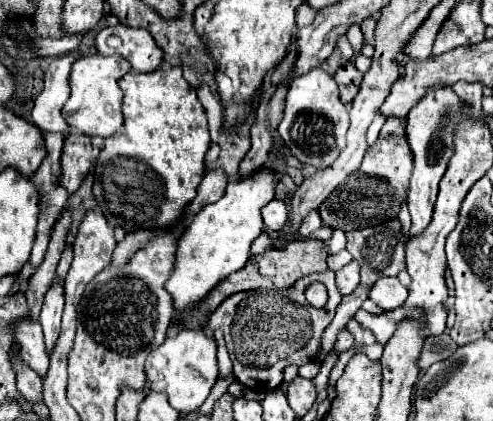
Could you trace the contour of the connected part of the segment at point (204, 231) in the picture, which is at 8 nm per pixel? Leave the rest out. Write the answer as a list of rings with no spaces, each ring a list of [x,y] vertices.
[[[261,169],[251,177],[231,181],[225,195],[217,203],[203,207],[191,219],[177,241],[175,265],[169,279],[165,281],[165,291],[171,293],[175,309],[171,323],[177,323],[185,311],[191,311],[191,307],[201,303],[219,281],[245,267],[249,259],[249,247],[263,231],[261,207],[275,197],[277,183],[279,181],[275,179],[275,173],[269,169]]]

